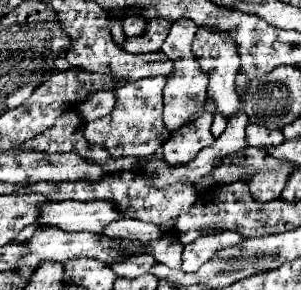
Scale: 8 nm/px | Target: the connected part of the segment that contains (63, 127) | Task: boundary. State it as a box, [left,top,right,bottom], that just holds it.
[18,109,138,173]

